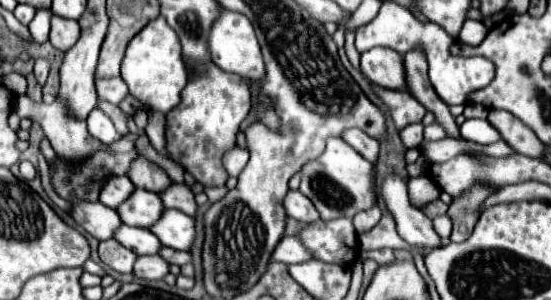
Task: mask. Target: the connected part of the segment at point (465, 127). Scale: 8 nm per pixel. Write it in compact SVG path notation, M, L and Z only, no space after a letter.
M466 119L460 125L460 133L466 141L478 143L478 145L490 145L502 139L502 135L486 119Z

